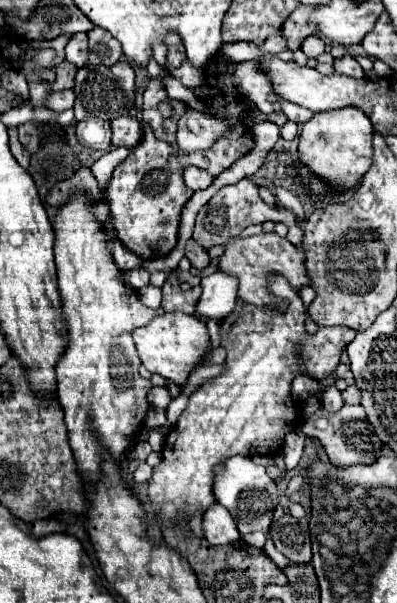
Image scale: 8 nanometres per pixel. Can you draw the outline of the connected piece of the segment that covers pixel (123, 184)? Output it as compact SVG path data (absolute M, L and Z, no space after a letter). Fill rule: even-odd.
M150 80L144 104L142 104L142 120L144 120L144 140L140 146L136 146L136 152L132 152L124 162L120 162L110 178L108 188L104 190L106 204L112 214L112 224L118 234L118 240L132 250L142 260L156 260L164 258L172 252L172 248L178 242L178 226L180 226L180 212L188 198L192 196L192 190L186 188L182 182L182 166L198 166L208 170L210 174L218 176L226 168L230 168L240 156L246 154L246 150L252 150L252 134L250 130L230 130L226 138L218 140L212 150L194 152L194 154L180 154L174 142L176 134L176 120L186 112L184 102L170 100L160 84L160 80ZM168 100L172 104L172 116L164 118L158 110L158 104Z

